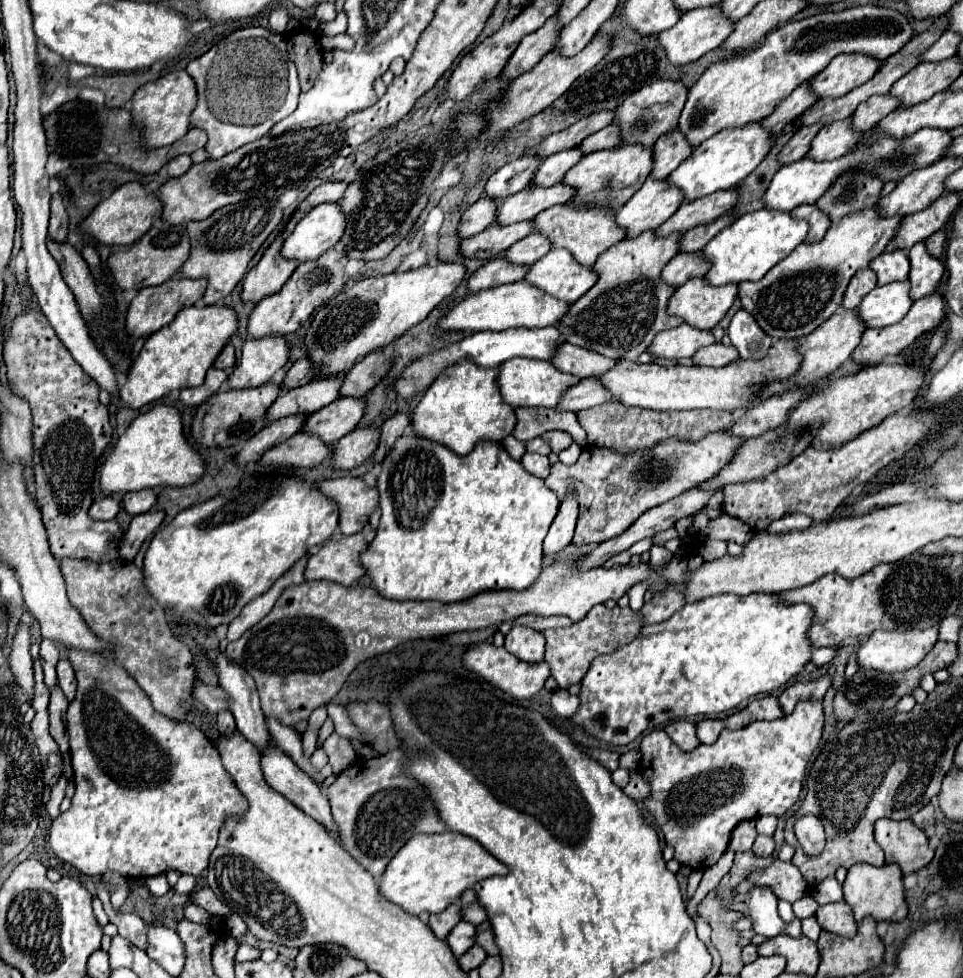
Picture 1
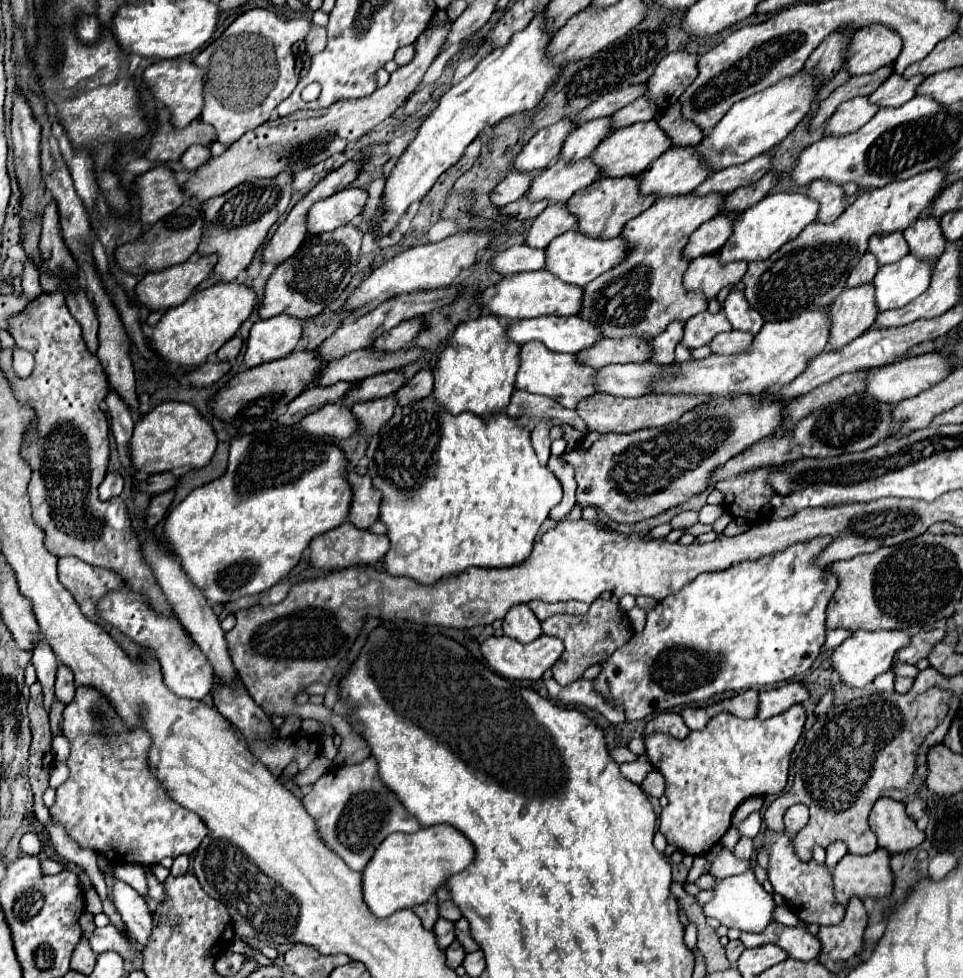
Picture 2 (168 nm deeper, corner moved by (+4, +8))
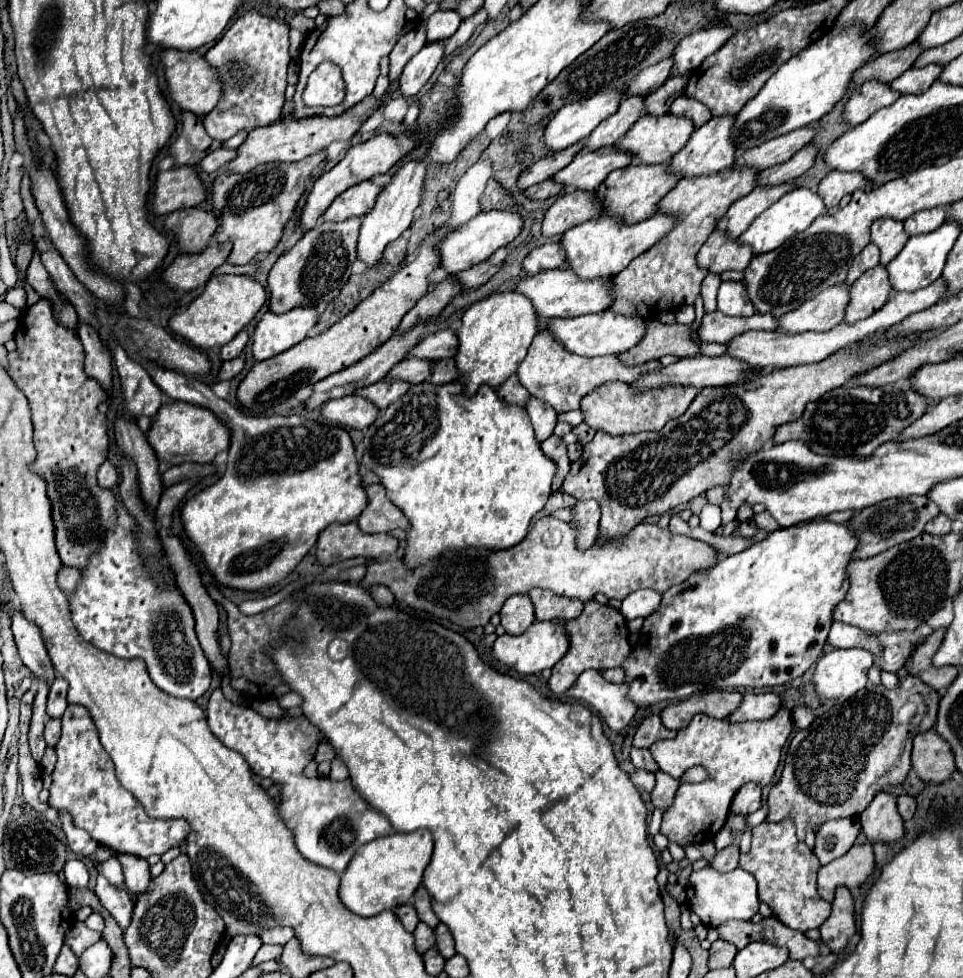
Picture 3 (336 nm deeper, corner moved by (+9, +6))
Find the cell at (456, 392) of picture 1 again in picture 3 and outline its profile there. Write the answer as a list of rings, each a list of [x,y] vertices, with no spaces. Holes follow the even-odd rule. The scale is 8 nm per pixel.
[[[516,290],[494,292],[484,300],[472,304],[464,312],[462,326],[456,332],[460,340],[456,364],[458,370],[462,372],[460,380],[464,380],[462,382],[466,386],[464,392],[476,394],[476,390],[482,384],[498,388],[510,374],[516,372],[538,330],[540,318],[536,314],[536,308],[532,306],[532,300],[528,300],[528,296],[524,296],[522,292]]]

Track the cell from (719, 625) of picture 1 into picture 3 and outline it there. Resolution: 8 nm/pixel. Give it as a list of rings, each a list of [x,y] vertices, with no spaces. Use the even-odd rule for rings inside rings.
[[[814,520],[770,532],[750,548],[672,586],[664,592],[660,608],[644,620],[640,638],[626,664],[622,664],[630,686],[628,696],[638,706],[650,706],[660,700],[686,700],[704,690],[780,686],[802,676],[818,660],[832,624],[832,612],[846,598],[850,588],[846,566],[856,546],[858,536],[848,524]]]

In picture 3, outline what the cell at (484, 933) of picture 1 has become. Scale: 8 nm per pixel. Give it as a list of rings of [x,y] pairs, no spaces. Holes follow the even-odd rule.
[[[438,924],[434,928],[434,936],[436,936],[436,948],[440,952],[442,958],[450,958],[454,956],[454,942],[452,942],[452,936],[450,936],[450,930],[444,926],[444,924]]]

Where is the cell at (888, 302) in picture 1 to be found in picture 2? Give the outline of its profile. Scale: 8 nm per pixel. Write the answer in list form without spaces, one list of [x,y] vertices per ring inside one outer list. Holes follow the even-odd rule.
[[[907,254],[895,264],[883,266],[873,280],[875,286],[875,304],[879,312],[903,308],[915,296],[927,290],[935,262],[917,260],[913,254]]]

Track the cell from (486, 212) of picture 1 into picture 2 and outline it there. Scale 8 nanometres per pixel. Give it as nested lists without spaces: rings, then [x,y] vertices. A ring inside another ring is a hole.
[[[509,174],[509,176],[505,176],[505,180],[499,182],[491,190],[491,194],[489,194],[491,204],[497,208],[503,208],[509,202],[519,200],[527,192],[527,182],[531,182],[531,178],[533,178],[531,174]]]

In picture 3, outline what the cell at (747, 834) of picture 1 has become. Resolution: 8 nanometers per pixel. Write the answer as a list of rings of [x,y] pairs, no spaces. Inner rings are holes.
[[[754,782],[744,784],[732,800],[732,812],[742,814],[742,816],[748,816],[748,814],[756,812],[760,806],[762,806],[762,790]]]

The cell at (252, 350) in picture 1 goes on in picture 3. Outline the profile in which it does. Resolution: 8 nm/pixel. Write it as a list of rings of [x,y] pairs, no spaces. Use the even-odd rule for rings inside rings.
[[[296,306],[284,314],[266,312],[256,326],[252,354],[258,362],[268,360],[296,346],[308,336],[308,330],[318,322],[318,312],[312,306]]]

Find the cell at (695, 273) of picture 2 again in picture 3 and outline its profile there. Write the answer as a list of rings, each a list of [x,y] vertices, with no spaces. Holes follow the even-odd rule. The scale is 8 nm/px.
[[[714,230],[698,252],[698,264],[716,274],[724,270],[744,270],[752,258],[752,248],[730,238],[724,230]]]

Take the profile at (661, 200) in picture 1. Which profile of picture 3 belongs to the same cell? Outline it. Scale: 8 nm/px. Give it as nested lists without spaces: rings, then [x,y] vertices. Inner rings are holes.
[[[714,116],[710,118],[702,128],[698,128],[690,142],[672,158],[670,170],[686,176],[704,176],[704,174],[714,174],[724,168],[730,168],[734,164],[736,156],[736,146],[732,142],[732,128],[734,128],[736,116]]]

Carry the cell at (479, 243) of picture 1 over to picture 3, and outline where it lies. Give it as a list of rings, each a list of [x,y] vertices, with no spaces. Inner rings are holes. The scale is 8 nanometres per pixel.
[[[544,180],[544,182],[540,182],[540,184],[534,184],[534,186],[530,186],[528,190],[526,190],[526,196],[530,198],[530,200],[546,200],[546,198],[550,198],[550,196],[558,196],[560,192],[562,192],[562,184],[558,184],[556,180]]]

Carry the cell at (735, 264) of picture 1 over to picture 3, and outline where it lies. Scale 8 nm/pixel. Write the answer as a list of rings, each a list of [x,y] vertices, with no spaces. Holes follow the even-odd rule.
[[[796,188],[796,190],[788,192],[786,196],[782,196],[776,204],[766,208],[760,216],[756,216],[754,222],[748,226],[746,232],[740,234],[738,240],[742,244],[750,244],[756,254],[770,252],[770,250],[776,250],[778,246],[782,246],[790,236],[804,232],[824,212],[826,212],[824,200],[816,192],[812,192],[810,188]]]

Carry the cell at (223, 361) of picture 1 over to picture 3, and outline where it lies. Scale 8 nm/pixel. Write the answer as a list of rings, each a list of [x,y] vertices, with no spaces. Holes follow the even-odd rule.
[[[246,330],[238,332],[234,340],[230,340],[228,344],[224,344],[224,346],[222,346],[222,352],[220,352],[222,360],[230,360],[230,358],[236,358],[236,356],[238,356],[238,354],[244,350],[246,342],[248,342],[248,332],[246,332]]]

